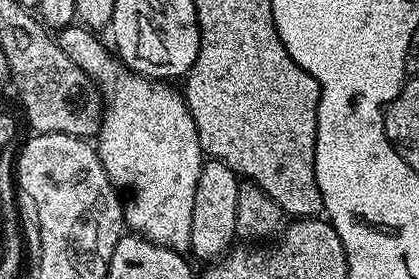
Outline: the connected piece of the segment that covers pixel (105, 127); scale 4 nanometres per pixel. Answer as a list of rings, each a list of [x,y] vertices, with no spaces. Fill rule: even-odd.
[[[83,25],[61,27],[58,31],[62,53],[66,53],[66,57],[70,57],[70,61],[74,61],[74,65],[78,65],[78,69],[87,73],[100,88],[102,114],[94,146],[110,181],[122,193],[127,230],[171,251],[187,252],[190,248],[190,217],[194,217],[194,189],[198,189],[200,170],[206,162],[194,117],[183,94],[177,88],[175,91],[171,82],[149,79],[127,70],[110,50],[109,44],[104,44],[100,38],[97,32]]]

